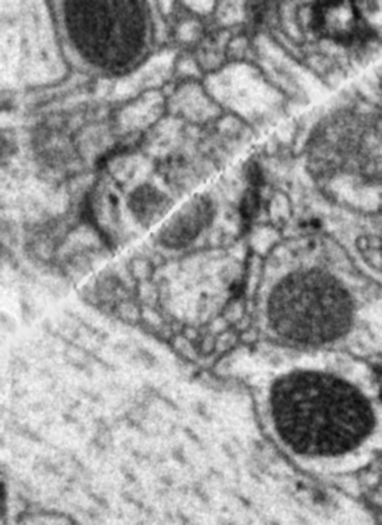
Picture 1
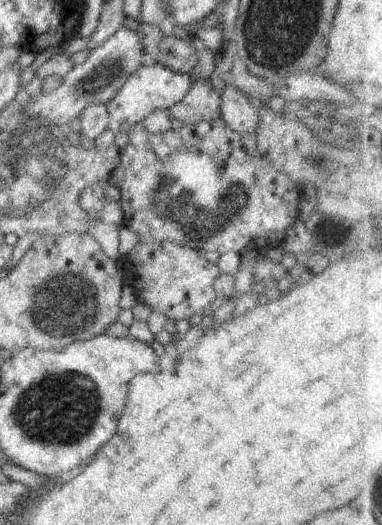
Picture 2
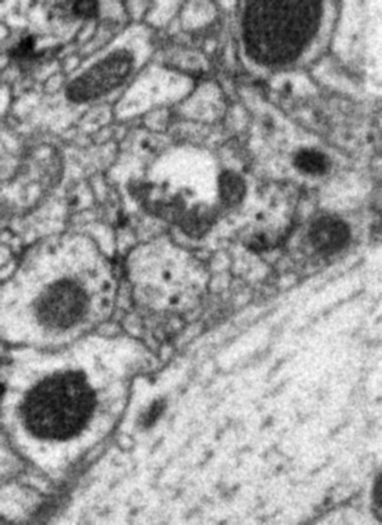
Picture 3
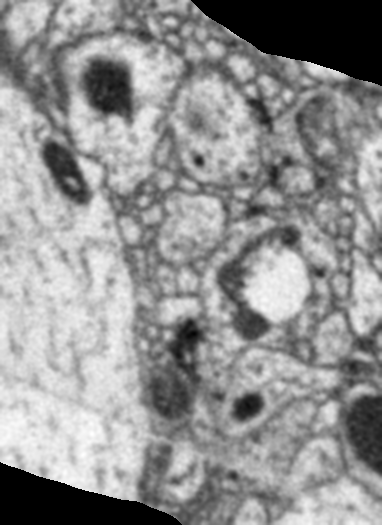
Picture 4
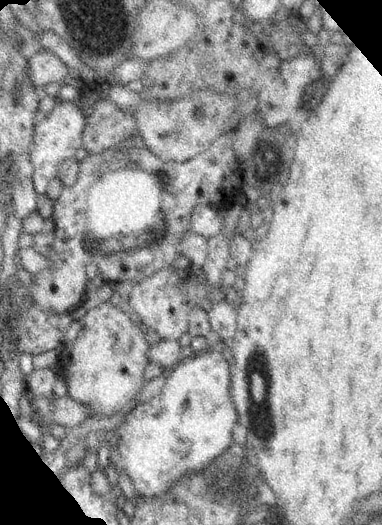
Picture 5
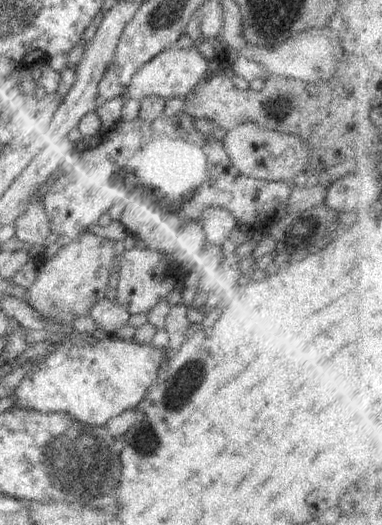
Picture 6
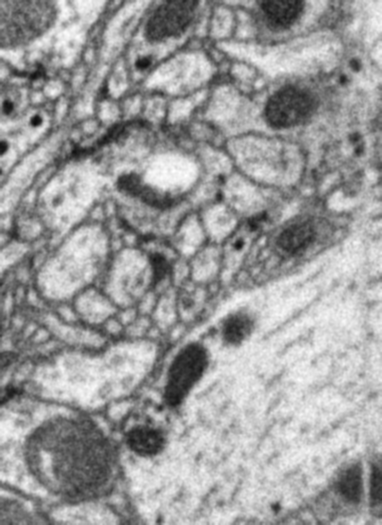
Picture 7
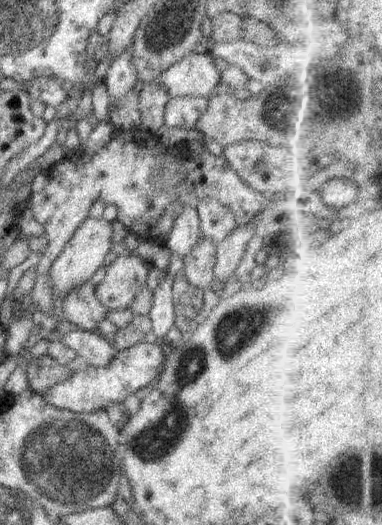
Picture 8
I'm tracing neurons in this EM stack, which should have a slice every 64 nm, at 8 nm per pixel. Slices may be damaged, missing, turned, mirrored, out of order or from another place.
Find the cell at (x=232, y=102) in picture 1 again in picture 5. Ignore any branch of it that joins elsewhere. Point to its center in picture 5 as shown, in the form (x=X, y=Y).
(x=57, y=138)

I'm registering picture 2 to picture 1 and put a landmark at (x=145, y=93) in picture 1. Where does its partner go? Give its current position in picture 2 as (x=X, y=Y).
(x=240, y=96)

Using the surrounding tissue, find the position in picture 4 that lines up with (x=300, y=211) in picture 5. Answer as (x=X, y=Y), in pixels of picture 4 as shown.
(x=119, y=359)

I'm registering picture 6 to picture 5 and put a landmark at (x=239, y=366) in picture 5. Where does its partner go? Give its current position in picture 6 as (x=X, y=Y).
(x=165, y=377)

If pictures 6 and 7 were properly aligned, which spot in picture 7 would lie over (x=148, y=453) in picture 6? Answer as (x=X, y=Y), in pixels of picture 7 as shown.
(x=143, y=448)

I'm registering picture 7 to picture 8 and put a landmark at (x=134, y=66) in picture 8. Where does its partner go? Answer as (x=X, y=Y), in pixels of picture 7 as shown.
(x=134, y=61)

